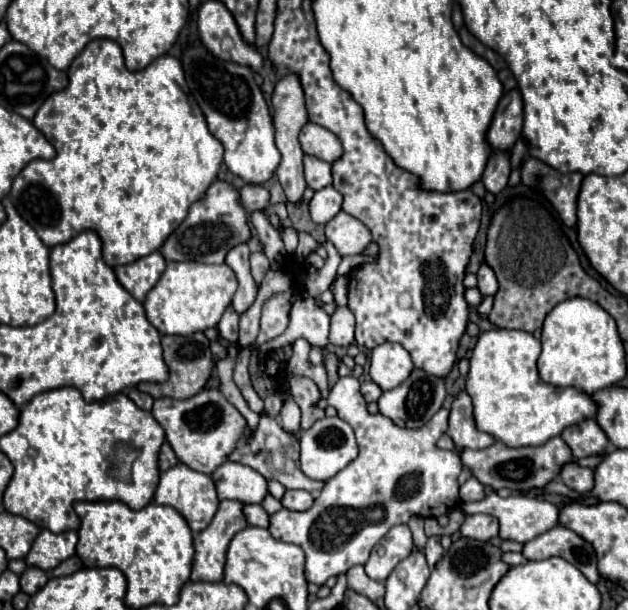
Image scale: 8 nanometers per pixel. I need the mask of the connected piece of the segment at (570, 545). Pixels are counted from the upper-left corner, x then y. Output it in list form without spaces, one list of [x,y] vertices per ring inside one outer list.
[[[555,525],[547,533],[531,539],[525,543],[523,555],[533,561],[549,559],[549,557],[563,557],[571,565],[575,565],[591,583],[599,583],[597,571],[597,555],[585,539],[563,525]]]

